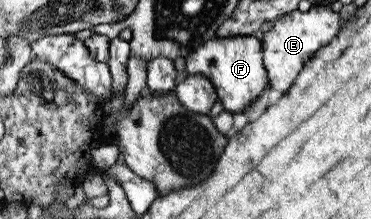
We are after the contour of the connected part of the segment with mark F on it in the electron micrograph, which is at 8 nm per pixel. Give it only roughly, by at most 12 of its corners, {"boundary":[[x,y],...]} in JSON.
{"boundary":[[214,36],[185,58],[224,110],[243,113],[268,84],[262,41]]}

